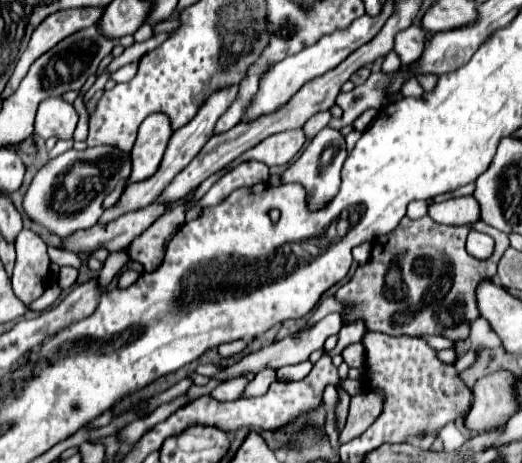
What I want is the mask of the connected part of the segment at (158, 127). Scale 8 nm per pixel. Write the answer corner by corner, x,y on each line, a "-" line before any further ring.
155,112
143,120
137,142
133,146
133,170
129,182
145,180
157,172
171,134
173,130
167,114

